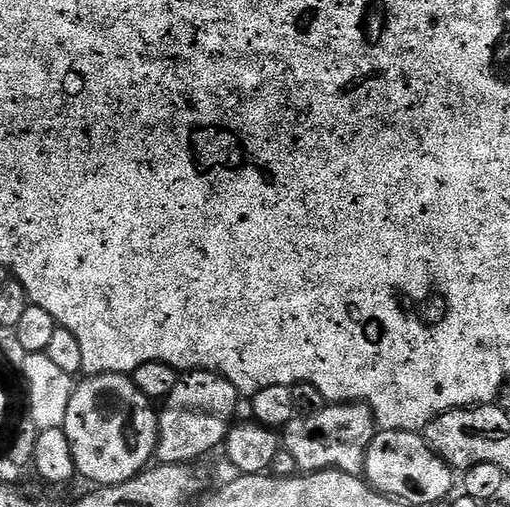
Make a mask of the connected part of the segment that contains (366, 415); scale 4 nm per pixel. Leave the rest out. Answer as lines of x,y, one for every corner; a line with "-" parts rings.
333,403
321,409
321,413
296,414
295,419
289,421
287,427
282,428
281,447
296,459
300,472
340,471
362,476
365,469
365,457
369,453
369,445
373,441
376,430
375,415
366,403

